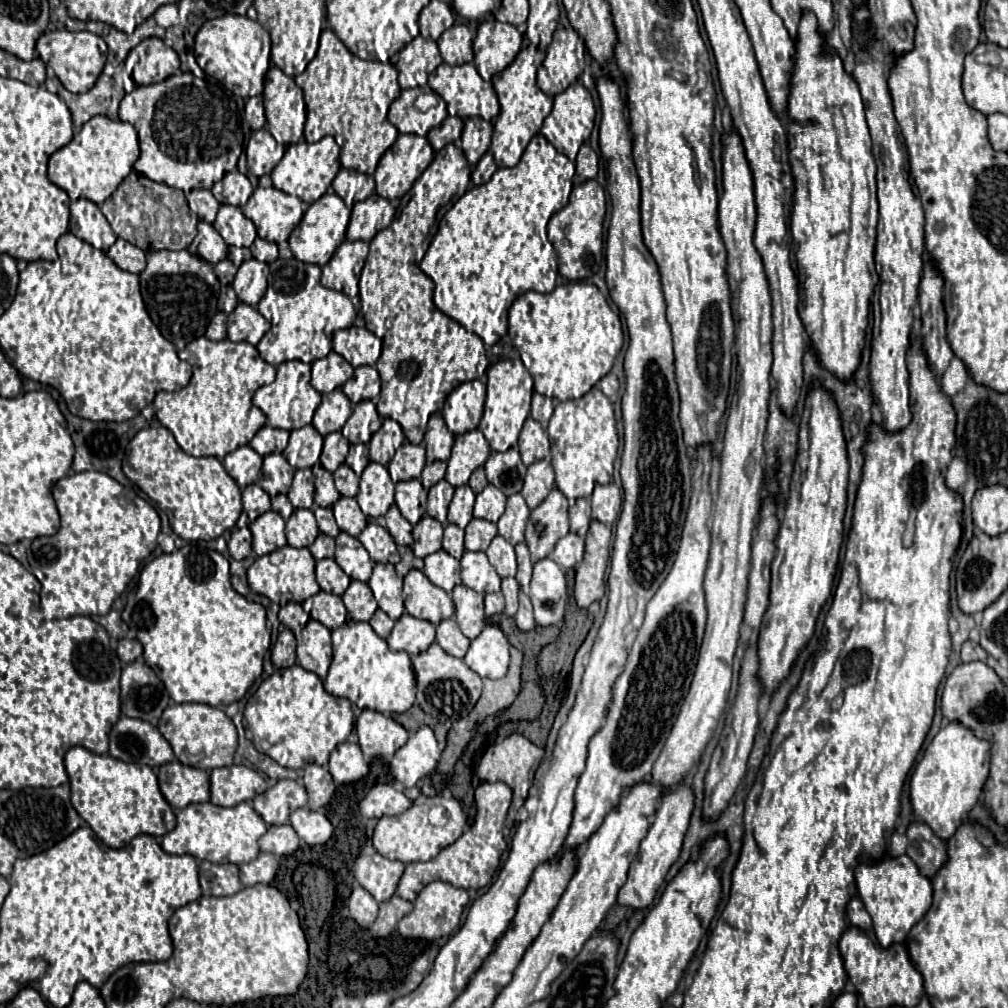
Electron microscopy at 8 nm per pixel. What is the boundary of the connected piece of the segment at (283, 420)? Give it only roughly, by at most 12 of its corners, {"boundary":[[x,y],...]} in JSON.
{"boundary":[[278,365],[254,393],[266,425],[294,431],[312,423],[320,393],[310,365]]}

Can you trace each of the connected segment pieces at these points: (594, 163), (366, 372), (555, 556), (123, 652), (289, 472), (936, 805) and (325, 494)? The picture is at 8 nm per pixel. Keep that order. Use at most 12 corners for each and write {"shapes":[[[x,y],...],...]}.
{"shapes":[[[588,143],[576,157],[574,185],[594,179],[598,173],[598,157]],[[358,367],[342,391],[352,405],[380,395],[374,367]],[[568,533],[548,555],[560,567],[576,567],[584,539]],[[120,639],[116,652],[124,663],[142,655],[137,639]],[[282,453],[264,457],[260,487],[270,495],[288,493],[294,467]],[[948,721],[910,779],[912,811],[954,835],[990,771],[988,739]],[[314,465],[318,507],[332,507],[340,493],[334,487],[332,473]]]}

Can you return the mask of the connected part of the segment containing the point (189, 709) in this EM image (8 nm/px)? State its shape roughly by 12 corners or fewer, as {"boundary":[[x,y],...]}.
{"boundary":[[204,703],[170,705],[158,723],[184,765],[232,765],[230,717]]}

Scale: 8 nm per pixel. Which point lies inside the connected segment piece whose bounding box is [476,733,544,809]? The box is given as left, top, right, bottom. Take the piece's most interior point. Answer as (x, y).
(513, 759)

